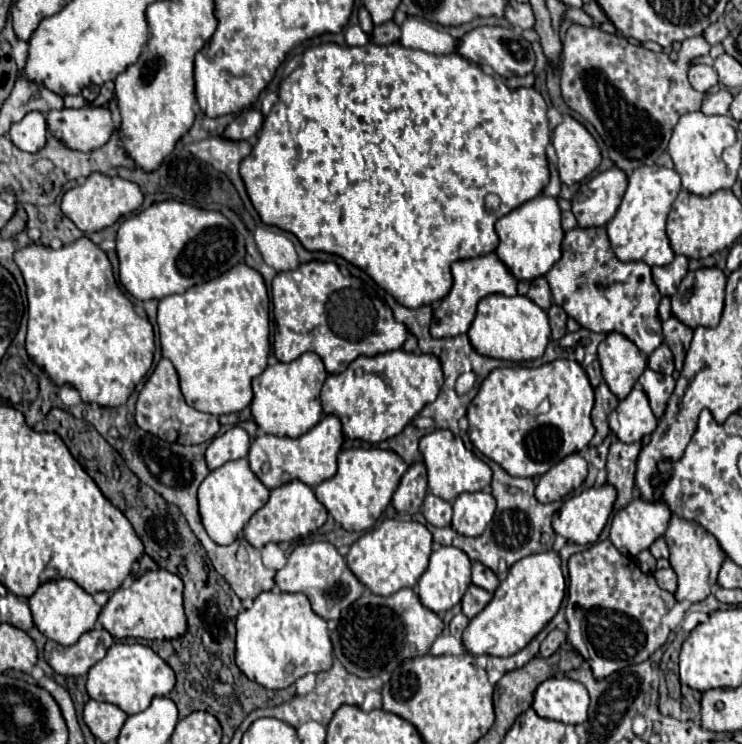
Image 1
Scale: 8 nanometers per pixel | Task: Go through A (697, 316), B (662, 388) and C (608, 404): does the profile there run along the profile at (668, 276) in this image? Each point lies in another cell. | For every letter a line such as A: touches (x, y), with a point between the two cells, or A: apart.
A: touches (679, 284)
B: apart
C: apart

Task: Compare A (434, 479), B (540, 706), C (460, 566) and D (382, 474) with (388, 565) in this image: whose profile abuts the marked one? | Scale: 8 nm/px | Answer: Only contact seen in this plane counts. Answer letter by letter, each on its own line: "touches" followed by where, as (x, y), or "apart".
A: apart
B: apart
C: touches (424, 571)
D: touches (368, 529)

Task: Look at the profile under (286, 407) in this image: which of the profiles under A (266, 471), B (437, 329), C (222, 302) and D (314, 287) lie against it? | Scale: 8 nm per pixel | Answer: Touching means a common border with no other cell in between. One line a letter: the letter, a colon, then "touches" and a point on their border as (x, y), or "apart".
A: touches (300, 435)
B: apart
C: touches (251, 386)
D: touches (304, 353)

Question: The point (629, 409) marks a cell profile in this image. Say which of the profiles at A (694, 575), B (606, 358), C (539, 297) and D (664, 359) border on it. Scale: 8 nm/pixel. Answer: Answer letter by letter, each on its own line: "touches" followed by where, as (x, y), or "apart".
A: apart
B: touches (629, 392)
C: apart
D: apart

